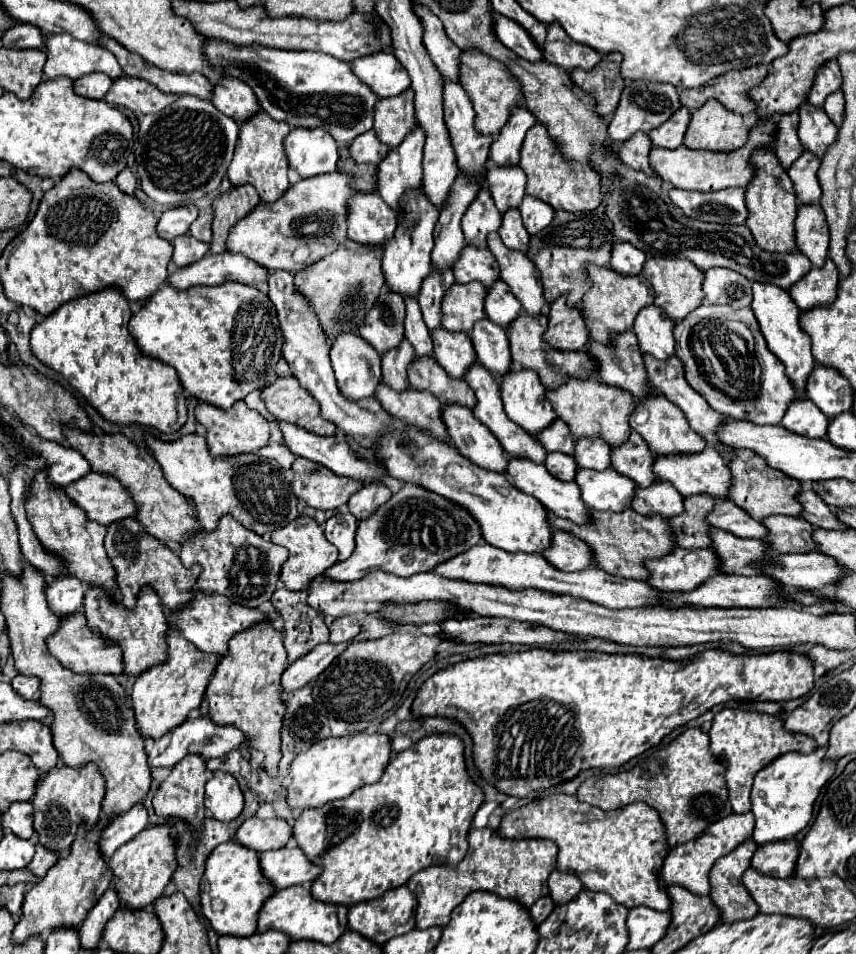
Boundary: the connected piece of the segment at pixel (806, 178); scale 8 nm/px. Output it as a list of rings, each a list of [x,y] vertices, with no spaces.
[[[804,152],[788,170],[788,176],[794,182],[794,190],[800,204],[814,204],[816,200],[820,200],[822,190],[816,176],[818,168],[820,168],[820,160],[814,154]]]

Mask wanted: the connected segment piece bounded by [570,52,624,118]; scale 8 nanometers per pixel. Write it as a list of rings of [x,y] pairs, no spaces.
[[[612,52],[604,56],[602,62],[598,62],[588,72],[582,68],[574,68],[570,72],[572,82],[584,92],[588,92],[598,102],[596,112],[606,118],[610,118],[614,110],[618,108],[620,94],[624,90],[624,80],[620,76],[620,64],[622,64],[622,54]]]

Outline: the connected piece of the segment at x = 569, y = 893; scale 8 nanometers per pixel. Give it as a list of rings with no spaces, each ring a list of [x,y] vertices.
[[[554,870],[550,876],[548,876],[548,888],[550,888],[550,898],[556,906],[564,904],[564,902],[570,902],[578,896],[578,892],[582,890],[582,884],[578,880],[576,874],[570,874],[570,872],[558,872]]]

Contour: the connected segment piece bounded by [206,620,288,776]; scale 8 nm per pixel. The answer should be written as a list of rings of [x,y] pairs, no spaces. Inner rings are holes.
[[[260,622],[258,626],[250,626],[250,630],[244,630],[242,634],[236,634],[230,638],[230,650],[220,658],[216,672],[206,688],[206,698],[210,702],[210,718],[216,724],[234,724],[240,728],[246,736],[252,748],[262,750],[266,754],[264,758],[264,768],[268,770],[270,776],[276,776],[276,768],[280,762],[280,726],[282,726],[282,716],[284,716],[284,702],[280,696],[280,676],[288,668],[286,660],[286,648],[284,648],[284,632],[276,630],[270,622]]]

